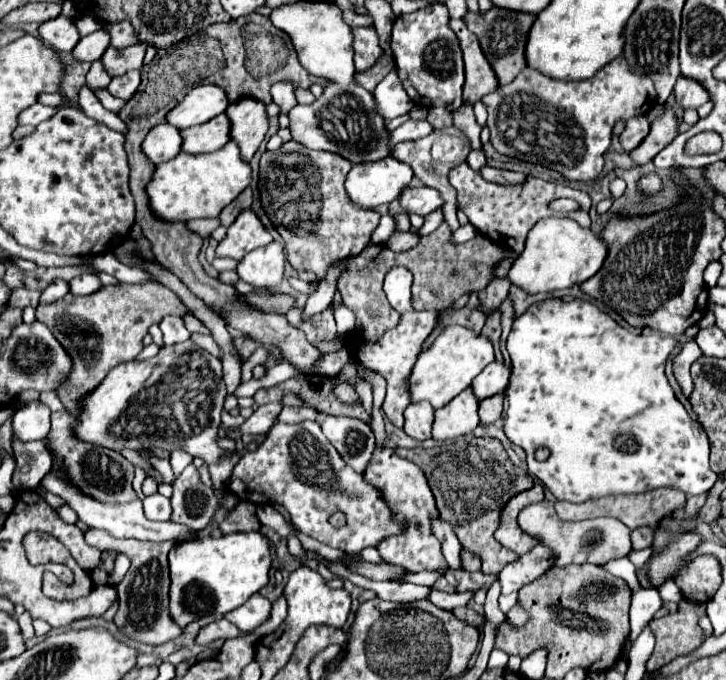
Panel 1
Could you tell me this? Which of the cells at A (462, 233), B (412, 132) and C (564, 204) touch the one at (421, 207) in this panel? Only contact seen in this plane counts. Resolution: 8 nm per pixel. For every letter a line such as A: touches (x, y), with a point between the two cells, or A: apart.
A: apart
B: apart
C: apart

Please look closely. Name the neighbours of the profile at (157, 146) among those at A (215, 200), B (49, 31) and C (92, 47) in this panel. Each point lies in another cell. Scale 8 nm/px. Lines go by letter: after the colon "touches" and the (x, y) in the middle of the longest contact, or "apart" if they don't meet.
A: touches (168, 159)
B: apart
C: apart

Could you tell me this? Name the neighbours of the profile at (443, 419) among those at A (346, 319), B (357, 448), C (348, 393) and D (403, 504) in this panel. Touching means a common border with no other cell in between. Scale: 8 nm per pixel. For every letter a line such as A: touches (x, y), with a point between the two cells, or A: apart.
A: apart
B: apart
C: apart
D: apart

